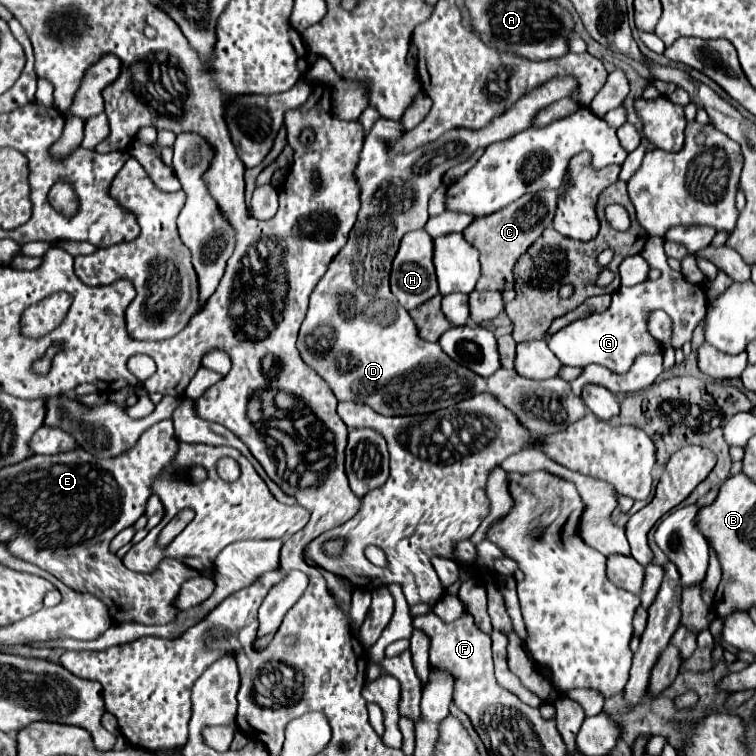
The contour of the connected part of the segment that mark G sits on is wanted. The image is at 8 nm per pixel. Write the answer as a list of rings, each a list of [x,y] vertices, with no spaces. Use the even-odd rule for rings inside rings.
[[[649,237],[641,251],[641,257],[649,263],[649,267],[661,271],[661,277],[657,281],[645,281],[645,283],[639,283],[633,287],[619,287],[619,291],[613,293],[613,301],[607,311],[577,319],[577,321],[569,323],[567,327],[563,327],[561,331],[557,331],[549,339],[549,349],[555,353],[555,357],[563,365],[581,367],[581,365],[597,363],[617,375],[625,375],[639,355],[655,355],[655,353],[663,351],[663,343],[649,345],[649,331],[647,331],[647,323],[645,323],[645,313],[659,309],[659,307],[665,307],[665,313],[673,321],[671,349],[677,351],[683,347],[683,343],[691,341],[693,329],[697,327],[697,313],[701,313],[701,319],[705,317],[707,295],[701,285],[687,281],[681,275],[681,271],[673,271],[667,265],[667,255],[663,253],[663,243],[665,243],[663,237]]]

